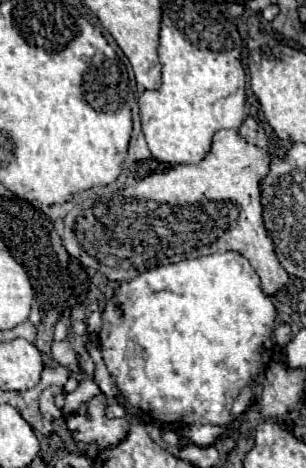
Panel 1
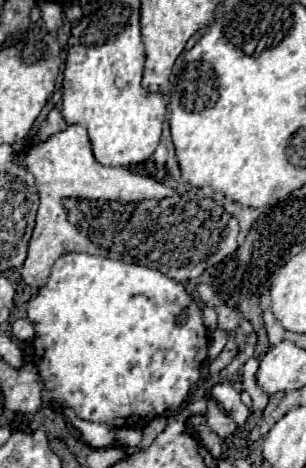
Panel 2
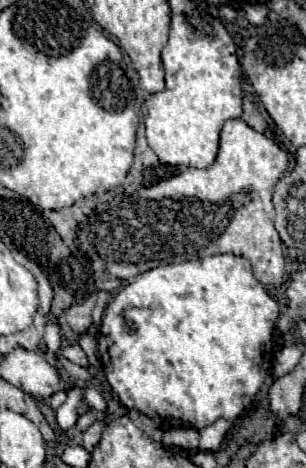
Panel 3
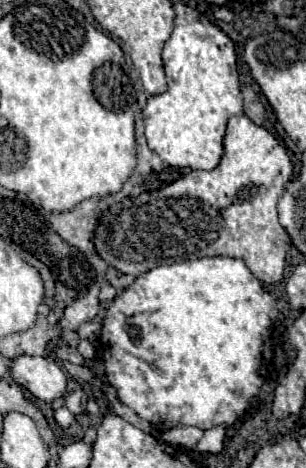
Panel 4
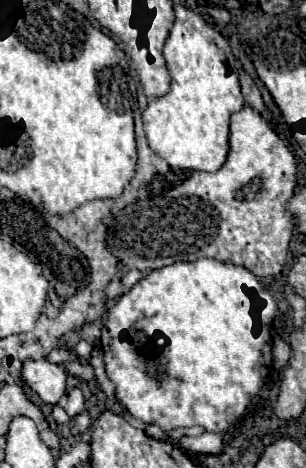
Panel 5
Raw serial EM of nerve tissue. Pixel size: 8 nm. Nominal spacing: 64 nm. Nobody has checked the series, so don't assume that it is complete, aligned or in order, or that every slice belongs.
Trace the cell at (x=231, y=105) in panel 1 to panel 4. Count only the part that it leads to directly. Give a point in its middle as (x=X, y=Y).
(x=185, y=126)

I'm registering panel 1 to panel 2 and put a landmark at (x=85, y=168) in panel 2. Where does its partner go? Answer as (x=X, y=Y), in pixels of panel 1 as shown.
(x=220, y=168)

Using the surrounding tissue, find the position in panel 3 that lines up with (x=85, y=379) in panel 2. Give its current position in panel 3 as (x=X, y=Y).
(x=220, y=379)

